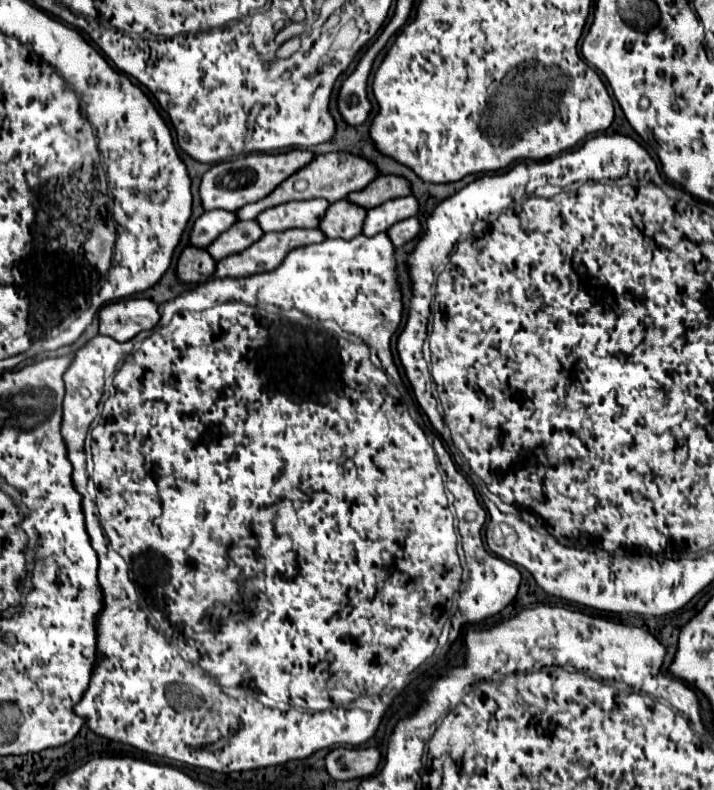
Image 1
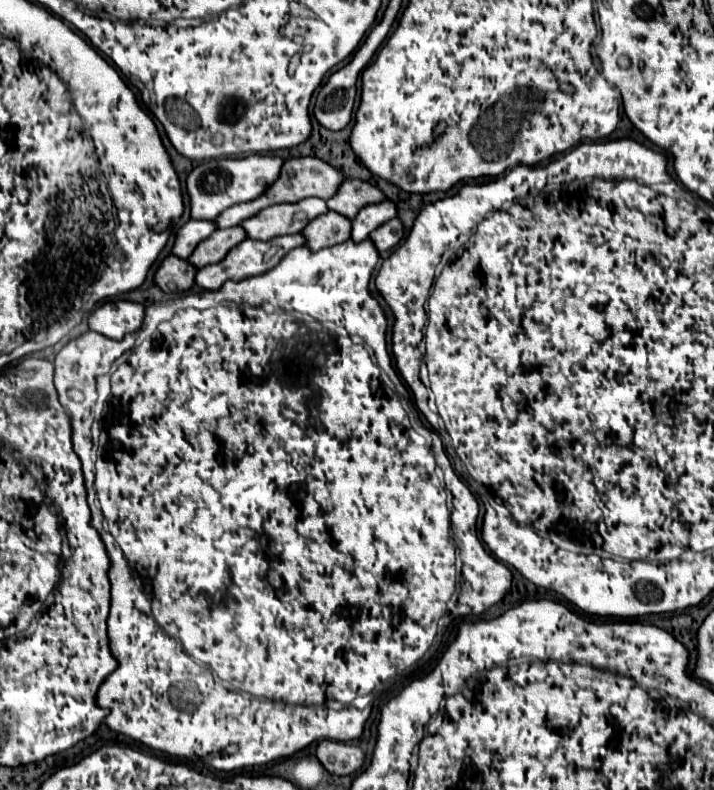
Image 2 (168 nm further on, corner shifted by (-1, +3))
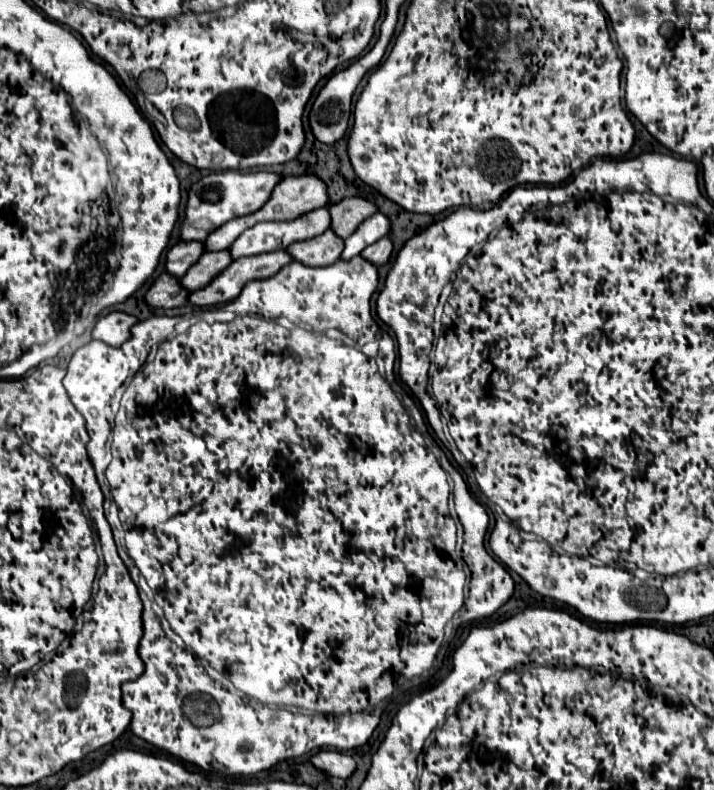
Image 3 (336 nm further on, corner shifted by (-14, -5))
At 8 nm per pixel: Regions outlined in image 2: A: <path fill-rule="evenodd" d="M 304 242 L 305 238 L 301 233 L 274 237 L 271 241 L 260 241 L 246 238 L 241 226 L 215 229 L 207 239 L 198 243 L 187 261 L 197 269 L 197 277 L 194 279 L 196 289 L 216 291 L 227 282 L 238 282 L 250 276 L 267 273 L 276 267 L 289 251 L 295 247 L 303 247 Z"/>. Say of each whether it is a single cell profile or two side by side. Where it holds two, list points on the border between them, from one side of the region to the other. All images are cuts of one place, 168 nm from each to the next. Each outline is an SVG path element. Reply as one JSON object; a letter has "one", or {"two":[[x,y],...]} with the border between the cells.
{"A":{"two":[[247,238],[236,244],[217,262],[206,264],[197,270]]}}

